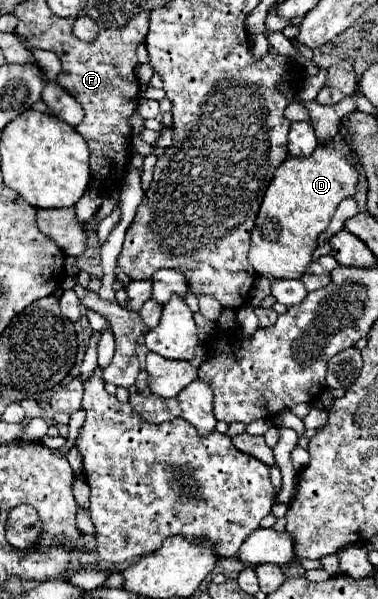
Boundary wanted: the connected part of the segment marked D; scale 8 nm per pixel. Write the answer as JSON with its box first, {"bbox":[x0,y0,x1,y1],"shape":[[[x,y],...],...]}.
{"bbox":[248,142,358,278],"shape":[[[344,142],[318,146],[308,158],[292,158],[276,170],[272,186],[268,186],[256,226],[252,230],[248,260],[256,274],[264,278],[302,278],[312,262],[312,252],[318,246],[318,236],[328,228],[336,206],[356,192],[358,174],[346,158]]]}

